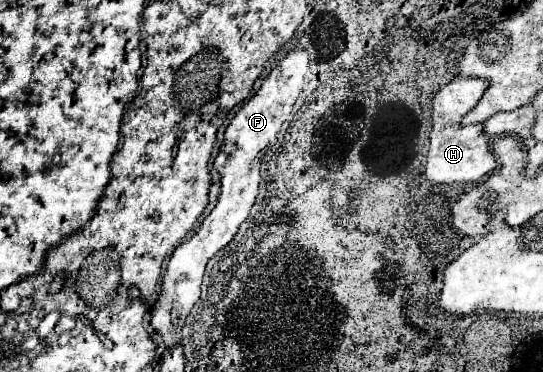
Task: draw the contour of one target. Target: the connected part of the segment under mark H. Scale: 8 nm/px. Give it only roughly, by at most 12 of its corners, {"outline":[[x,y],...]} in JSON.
{"outline":[[455,77],[433,97],[425,175],[477,181],[497,171],[483,125],[461,119],[487,79]]}

